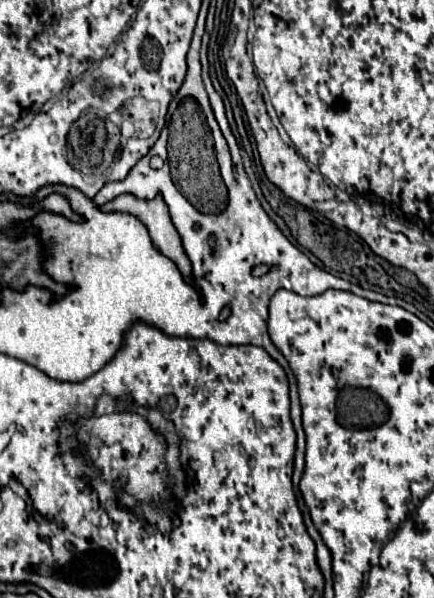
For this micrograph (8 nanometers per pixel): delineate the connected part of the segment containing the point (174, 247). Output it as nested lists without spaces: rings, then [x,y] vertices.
[[[119,195],[101,209],[131,213],[137,219],[141,219],[143,223],[149,223],[149,235],[151,235],[155,247],[163,255],[173,259],[177,263],[179,271],[183,273],[183,277],[187,281],[191,281],[191,263],[189,263],[189,259],[187,259],[187,255],[185,255],[185,251],[181,247],[179,233],[171,223],[167,205],[165,205],[161,195],[157,195],[153,201],[141,201],[141,199],[133,197],[133,195]]]

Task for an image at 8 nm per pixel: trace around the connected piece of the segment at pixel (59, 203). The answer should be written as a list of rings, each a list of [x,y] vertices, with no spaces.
[[[53,193],[53,195],[49,195],[47,199],[43,199],[41,203],[37,203],[37,211],[39,211],[39,209],[47,209],[47,211],[53,211],[53,213],[61,213],[61,215],[73,219],[73,221],[79,221],[79,219],[81,219],[79,215],[75,215],[75,213],[71,211],[69,201],[67,201],[65,197],[57,195],[57,193]]]

